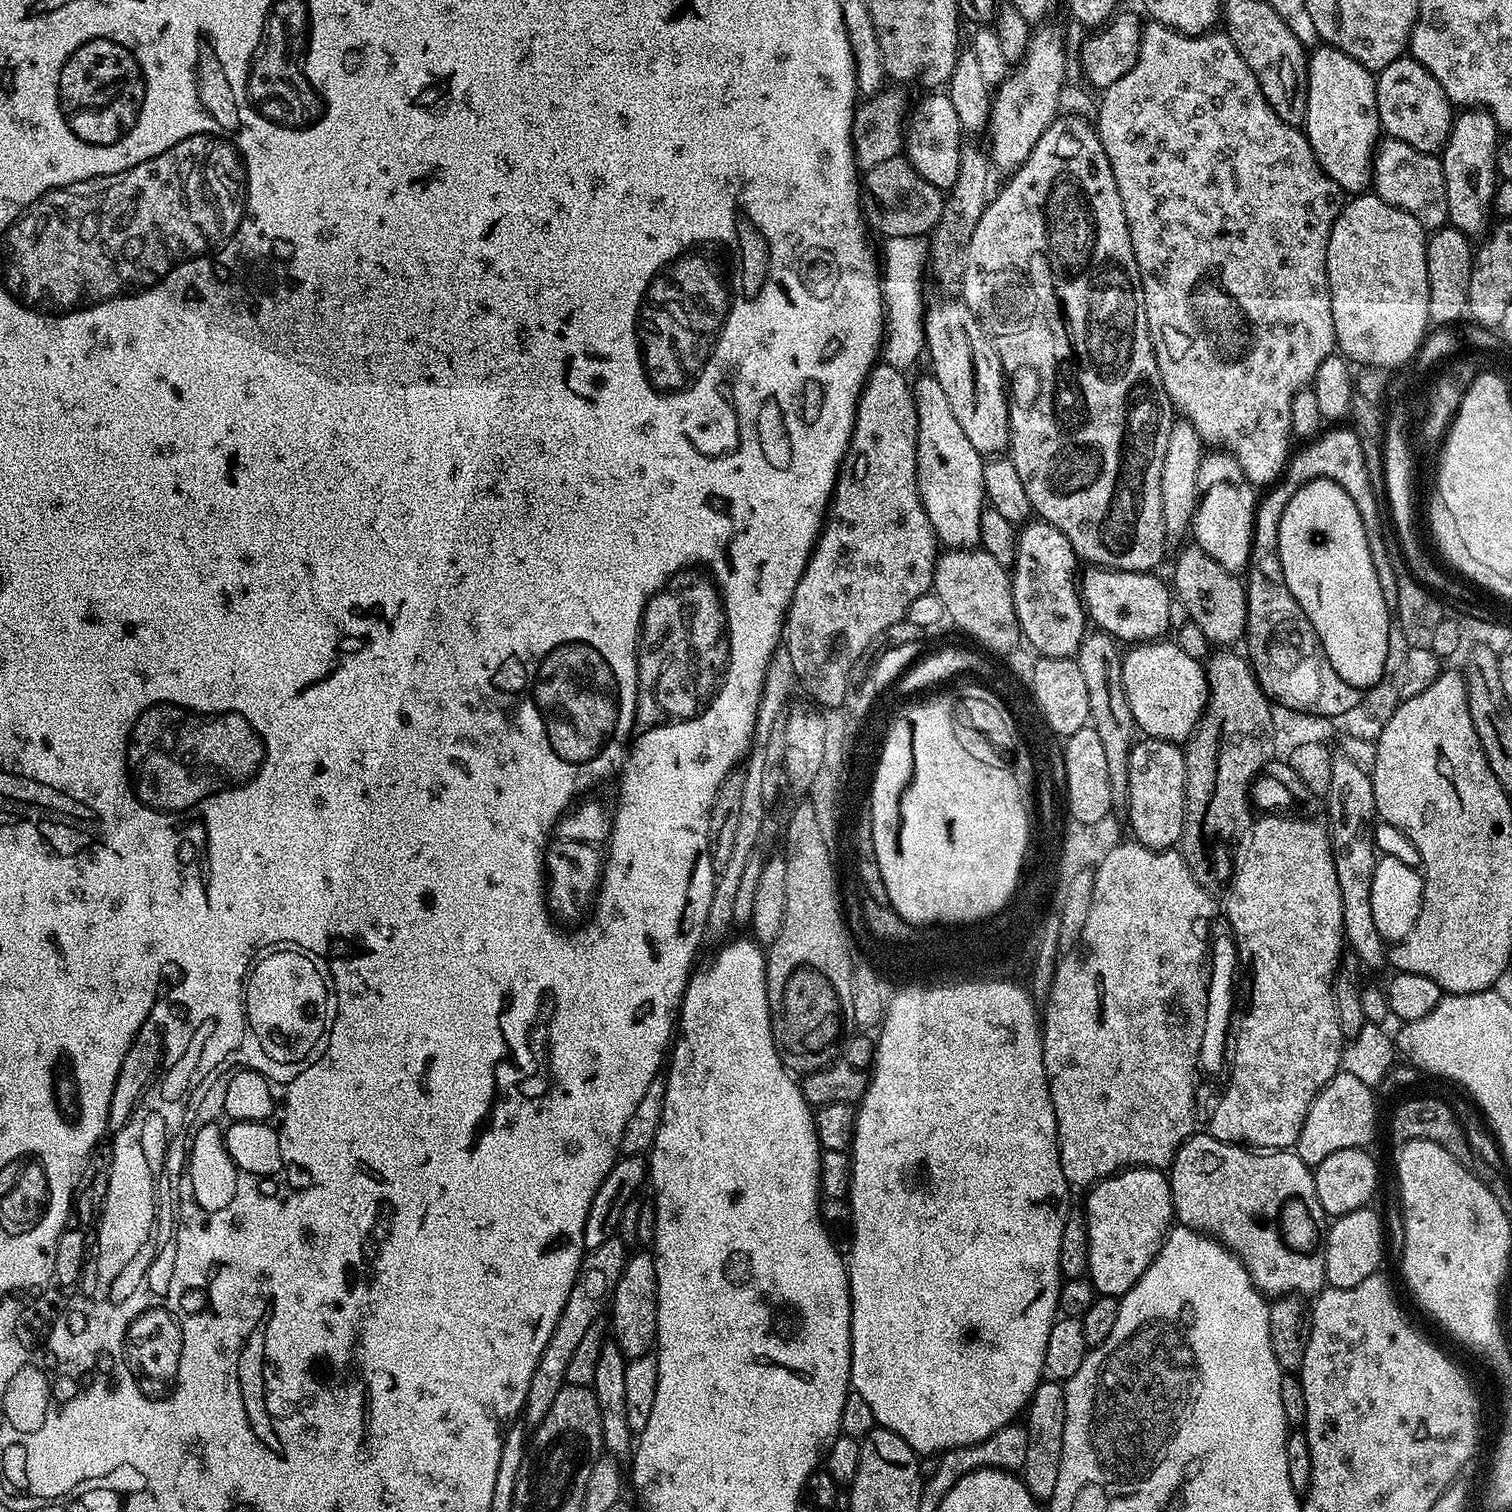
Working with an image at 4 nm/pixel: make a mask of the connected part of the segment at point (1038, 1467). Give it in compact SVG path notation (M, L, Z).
M1051 1378L1040 1383L1028 1401L1027 1416L1028 1441L1022 1479L1034 1499L1047 1502L1054 1494L1054 1486L1058 1486L1058 1466L1062 1466L1062 1426L1066 1422L1064 1384Z

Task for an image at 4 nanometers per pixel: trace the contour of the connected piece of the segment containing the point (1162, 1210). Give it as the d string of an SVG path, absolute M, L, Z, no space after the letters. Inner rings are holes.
M1125 1168L1091 1185L1087 1192L1088 1197L1082 1203L1090 1242L1086 1276L1099 1295L1119 1298L1136 1285L1142 1274L1146 1274L1150 1262L1154 1262L1158 1250L1162 1250L1164 1240L1173 1227L1174 1213L1168 1177L1159 1168Z

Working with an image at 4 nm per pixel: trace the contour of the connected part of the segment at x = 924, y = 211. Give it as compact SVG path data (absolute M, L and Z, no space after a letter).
M901 154L865 171L861 183L861 212L867 227L874 228L885 239L925 237L941 220L944 197L943 191L931 180L922 178L907 157Z

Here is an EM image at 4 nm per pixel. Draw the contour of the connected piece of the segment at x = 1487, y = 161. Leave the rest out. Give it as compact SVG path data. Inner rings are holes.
M1472 106L1461 112L1464 113L1453 119L1448 140L1442 149L1448 224L1469 238L1477 238L1483 237L1490 228L1488 216L1492 212L1492 199L1498 183L1498 129L1492 115L1483 108Z

